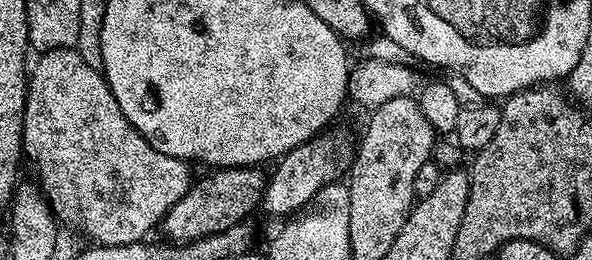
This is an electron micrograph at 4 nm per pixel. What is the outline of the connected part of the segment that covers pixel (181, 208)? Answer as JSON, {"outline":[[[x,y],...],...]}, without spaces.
{"outline":[[[227,166],[214,169],[206,178],[201,178],[192,183],[187,193],[165,213],[161,219],[160,229],[165,229],[165,234],[170,243],[184,244],[194,242],[203,236],[211,236],[215,232],[223,232],[223,228],[231,228],[231,224],[239,224],[250,217],[249,213],[260,207],[261,196],[265,193],[267,174],[264,169],[256,166]]]}

